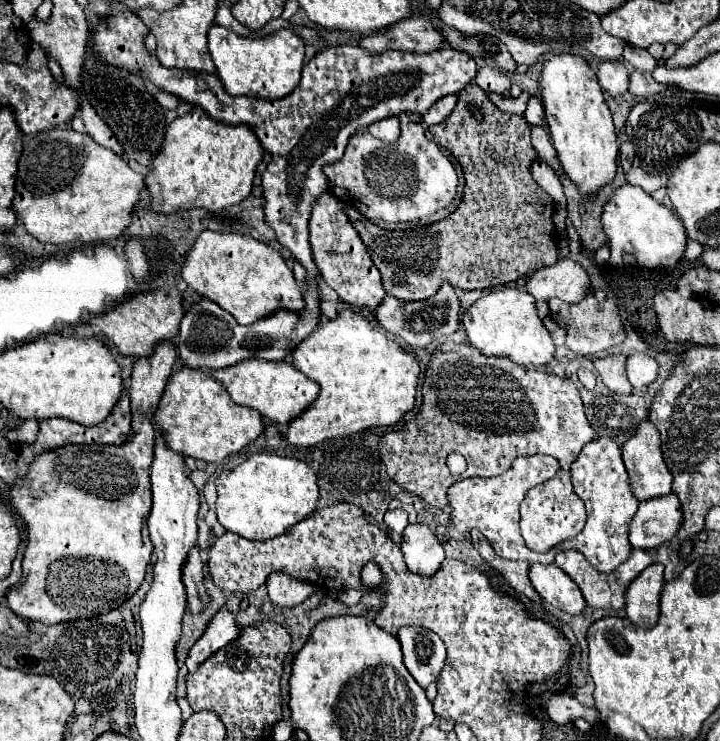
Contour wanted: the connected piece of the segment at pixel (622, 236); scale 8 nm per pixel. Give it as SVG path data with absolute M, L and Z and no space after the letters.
M623 184L613 192L601 214L603 230L611 246L611 266L621 266L623 254L633 254L639 266L675 266L685 250L685 230L677 214L673 214L665 204L655 202L647 192L637 186Z

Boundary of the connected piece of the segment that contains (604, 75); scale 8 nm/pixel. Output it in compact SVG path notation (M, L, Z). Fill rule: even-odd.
M611 60L601 62L597 70L597 78L603 92L611 98L623 96L629 88L629 72L621 62L611 62Z

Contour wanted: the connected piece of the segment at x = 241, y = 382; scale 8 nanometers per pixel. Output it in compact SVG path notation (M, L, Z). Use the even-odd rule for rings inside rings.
M247 358L229 368L215 370L211 372L211 376L225 386L233 402L257 410L265 422L271 422L277 426L287 426L291 418L297 418L317 398L317 392L319 392L317 384L313 384L313 380L297 372L287 360L265 362L265 360Z

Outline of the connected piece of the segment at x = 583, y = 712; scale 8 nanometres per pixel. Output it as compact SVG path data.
M563 692L563 694L553 694L547 702L545 702L545 710L547 716L555 722L555 724L567 724L573 722L577 718L585 718L587 722L595 724L599 720L599 712L581 706L571 694Z

